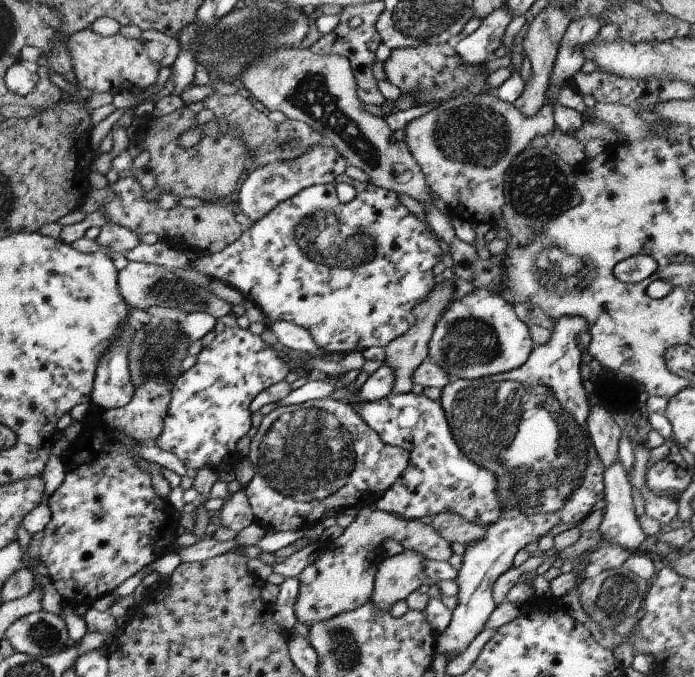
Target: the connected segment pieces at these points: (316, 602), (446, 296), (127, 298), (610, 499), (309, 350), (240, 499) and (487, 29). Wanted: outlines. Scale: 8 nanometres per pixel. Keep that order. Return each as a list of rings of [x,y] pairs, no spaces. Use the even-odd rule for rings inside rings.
[[[368,507],[359,509],[354,518],[334,541],[333,550],[319,552],[315,560],[295,577],[298,581],[298,596],[293,611],[295,619],[307,627],[324,619],[331,619],[338,613],[351,611],[370,600],[385,540],[395,540],[403,549],[418,551],[428,560],[447,561],[452,555],[450,544],[430,524],[397,518],[395,514],[378,509],[369,510]]]
[[[444,275],[442,279],[436,280],[433,289],[414,307],[414,324],[404,334],[391,340],[390,344],[383,347],[385,350],[383,361],[392,369],[394,375],[391,393],[407,394],[411,391],[413,386],[411,374],[428,357],[428,343],[433,335],[434,327],[442,316],[446,305],[452,300],[453,294],[454,284],[451,282],[451,278]]]
[[[129,262],[125,268],[118,271],[117,283],[123,302],[138,310],[156,306],[179,309],[185,313],[204,313],[215,320],[228,315],[231,310],[228,303],[217,299],[217,296],[209,293],[206,289],[173,275],[164,267],[153,264]]]
[[[614,461],[602,473],[605,507],[597,514],[602,520],[598,531],[602,540],[631,552],[646,538],[634,515],[631,486],[620,461]]]
[[[269,321],[266,326],[281,346],[308,355],[309,357],[319,357],[321,350],[315,345],[311,336],[302,327],[292,324],[290,321]]]
[[[243,488],[225,499],[223,506],[218,510],[221,526],[235,533],[254,523],[250,505],[242,490]]]
[[[505,5],[494,9],[481,19],[479,28],[455,44],[455,53],[467,65],[481,65],[492,57],[493,51],[502,44],[505,28],[512,20],[512,14]]]

